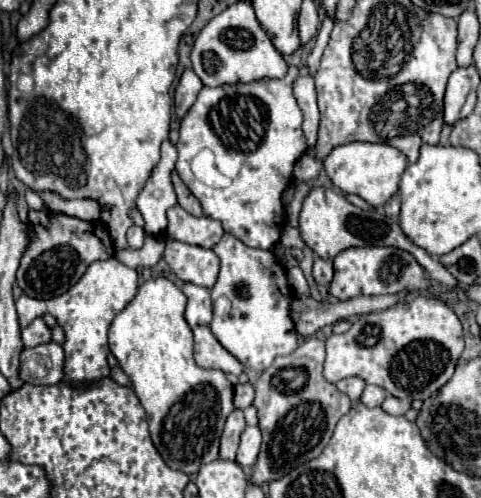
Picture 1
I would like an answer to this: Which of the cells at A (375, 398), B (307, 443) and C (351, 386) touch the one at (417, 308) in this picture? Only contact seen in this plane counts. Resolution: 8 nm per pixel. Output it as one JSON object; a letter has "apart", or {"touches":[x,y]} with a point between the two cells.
{"A":{"touches":[380,386]},"B":{"touches":[323,364]},"C":{"touches":[353,376]}}

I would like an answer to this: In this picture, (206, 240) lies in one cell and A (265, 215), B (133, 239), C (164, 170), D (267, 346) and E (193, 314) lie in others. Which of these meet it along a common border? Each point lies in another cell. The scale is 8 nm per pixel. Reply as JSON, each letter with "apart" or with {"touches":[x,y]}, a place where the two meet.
{"A":{"touches":[215,219]},"B":"apart","C":{"touches":[167,218]},"D":{"touches":[218,241]},"E":"apart"}

